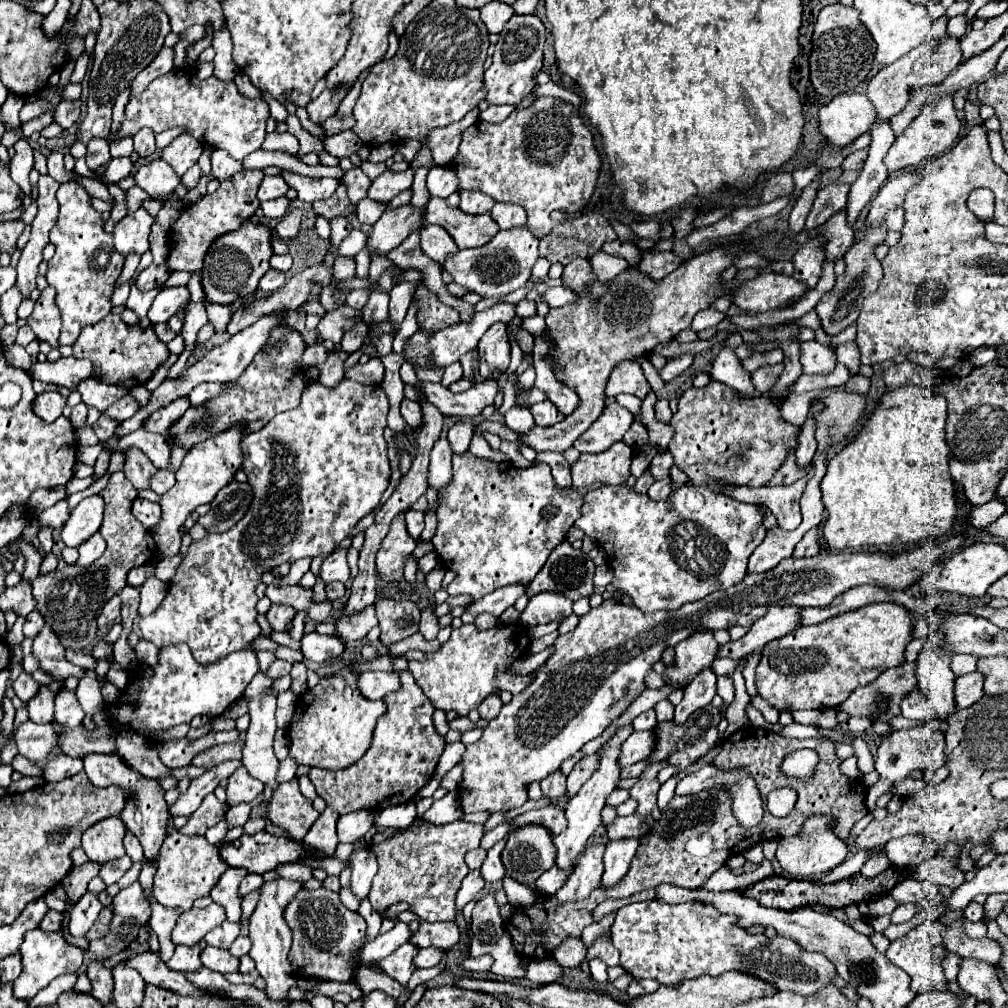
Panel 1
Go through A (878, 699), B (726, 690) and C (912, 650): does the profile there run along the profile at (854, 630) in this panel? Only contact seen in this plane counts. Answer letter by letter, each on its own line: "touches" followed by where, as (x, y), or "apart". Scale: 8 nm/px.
A: touches (869, 683)
B: apart
C: touches (905, 648)

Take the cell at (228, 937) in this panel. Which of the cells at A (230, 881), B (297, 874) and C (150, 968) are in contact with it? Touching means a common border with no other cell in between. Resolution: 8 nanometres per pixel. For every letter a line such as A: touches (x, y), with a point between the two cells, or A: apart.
A: touches (232, 921)
B: apart
C: apart

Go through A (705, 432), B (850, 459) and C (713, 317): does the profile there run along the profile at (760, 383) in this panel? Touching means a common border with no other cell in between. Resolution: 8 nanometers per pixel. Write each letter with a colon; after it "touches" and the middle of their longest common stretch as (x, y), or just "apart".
A: touches (759, 396)
B: apart
C: apart

